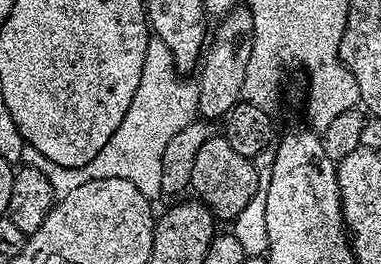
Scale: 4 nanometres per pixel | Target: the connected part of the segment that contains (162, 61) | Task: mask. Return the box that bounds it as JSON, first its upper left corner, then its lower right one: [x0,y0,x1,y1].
[22,37,196,199]

